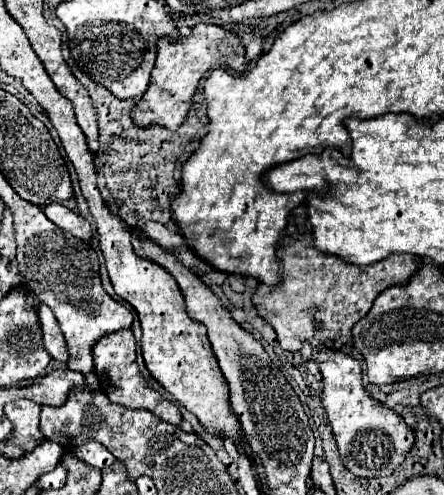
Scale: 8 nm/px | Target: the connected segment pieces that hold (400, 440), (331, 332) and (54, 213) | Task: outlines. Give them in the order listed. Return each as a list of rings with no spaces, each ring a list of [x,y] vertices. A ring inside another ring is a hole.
[[[315,351],[313,359],[323,375],[323,407],[333,427],[335,441],[343,465],[357,477],[387,477],[407,457],[413,447],[415,433],[407,427],[401,415],[375,401],[361,383],[361,365],[347,353],[341,351]]]
[[[307,235],[305,239],[297,239],[287,245],[285,261],[281,263],[283,269],[287,269],[287,289],[277,289],[275,285],[271,287],[271,293],[267,293],[267,287],[261,285],[253,295],[253,305],[275,329],[279,345],[285,351],[299,351],[303,341],[309,341],[315,349],[323,347],[327,341],[349,343],[351,327],[369,313],[373,299],[389,285],[405,283],[415,273],[419,263],[419,257],[399,253],[363,269],[317,251],[309,243]]]
[[[51,203],[47,207],[43,207],[47,219],[51,219],[55,225],[59,225],[61,229],[69,231],[71,235],[79,237],[79,239],[89,239],[91,237],[91,225],[85,217],[81,217],[79,213],[71,211],[69,207],[61,205],[61,203]]]

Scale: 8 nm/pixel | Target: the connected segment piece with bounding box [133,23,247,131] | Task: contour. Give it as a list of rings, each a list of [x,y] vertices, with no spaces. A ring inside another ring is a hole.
[[[197,23],[189,37],[181,37],[179,41],[171,41],[169,37],[159,39],[157,63],[151,73],[151,83],[145,95],[133,107],[133,121],[141,127],[157,123],[175,131],[185,121],[191,109],[201,77],[217,65],[223,65],[235,71],[247,69],[247,57],[245,57],[245,47],[241,43],[241,37],[225,27],[211,25],[211,23]]]

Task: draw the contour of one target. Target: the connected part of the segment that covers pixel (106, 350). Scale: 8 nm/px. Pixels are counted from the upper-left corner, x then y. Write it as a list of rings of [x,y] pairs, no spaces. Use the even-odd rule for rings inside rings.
[[[119,331],[119,333],[113,333],[109,337],[103,337],[101,341],[97,341],[97,345],[93,347],[93,357],[95,357],[95,373],[99,377],[99,383],[101,383],[101,391],[113,401],[113,403],[119,403],[127,409],[147,409],[151,413],[155,413],[159,419],[167,421],[167,423],[173,423],[173,425],[181,425],[183,417],[179,413],[179,409],[165,397],[161,397],[157,391],[153,391],[145,377],[141,375],[139,367],[137,367],[137,361],[135,361],[135,337],[131,331]]]

